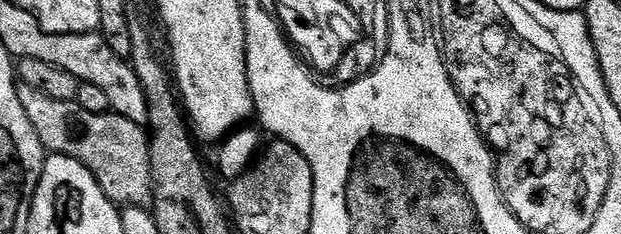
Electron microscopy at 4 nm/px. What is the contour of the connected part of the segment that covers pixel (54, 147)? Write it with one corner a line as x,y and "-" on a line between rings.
18,84
17,94
19,103
23,103
23,111
27,111
27,119
31,119
31,127
35,127
35,135
39,135
42,147
50,154
83,163
107,199
118,207
144,206
150,200
150,134
142,126
141,130
131,118
120,117
116,111
83,111
76,101
51,99
51,95
35,91
35,87

